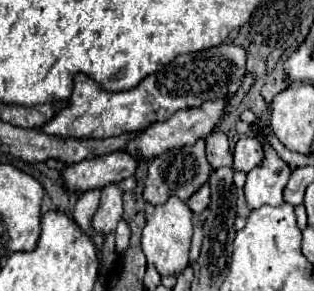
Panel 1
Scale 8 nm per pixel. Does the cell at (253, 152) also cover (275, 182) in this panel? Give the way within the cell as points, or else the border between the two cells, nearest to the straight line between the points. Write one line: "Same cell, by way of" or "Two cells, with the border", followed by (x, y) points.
Two cells, with the border (246, 174), (249, 171), (251, 171), (253, 167), (260, 165), (260, 162), (264, 159), (263, 146), (254, 134)

